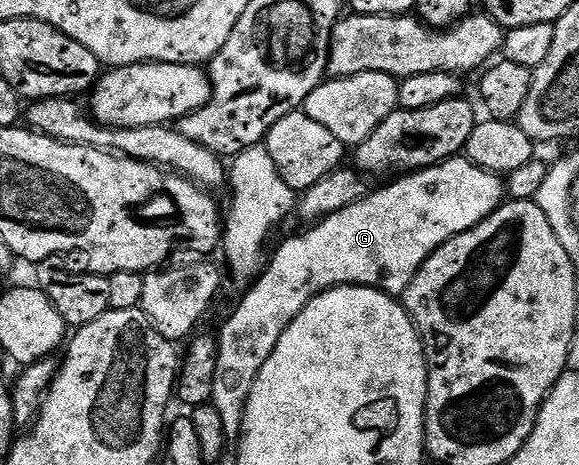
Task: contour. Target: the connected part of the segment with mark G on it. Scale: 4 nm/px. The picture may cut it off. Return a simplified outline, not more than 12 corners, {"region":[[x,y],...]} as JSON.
{"region":[[466,156],[394,179],[270,255],[217,330],[238,439],[277,340],[335,286],[401,296],[505,201]]}

